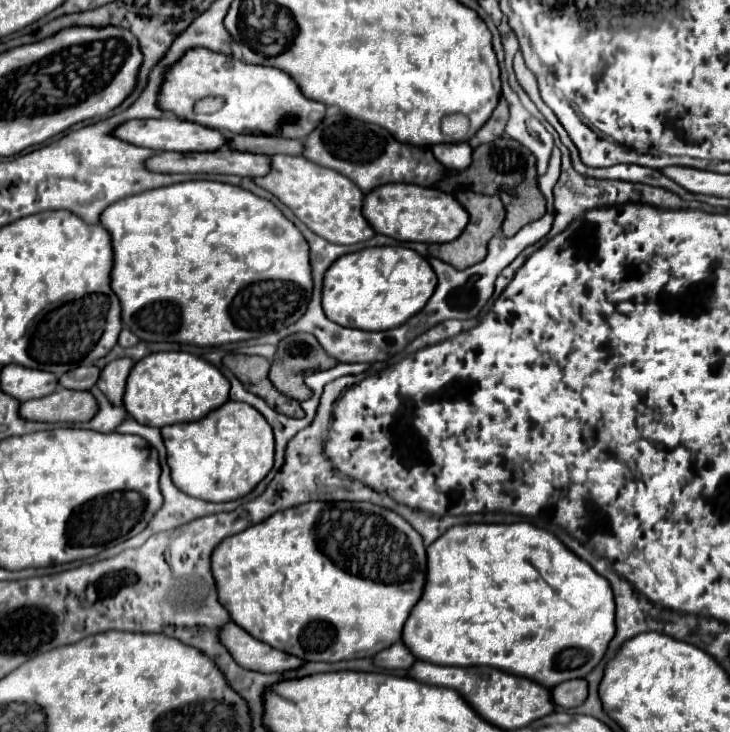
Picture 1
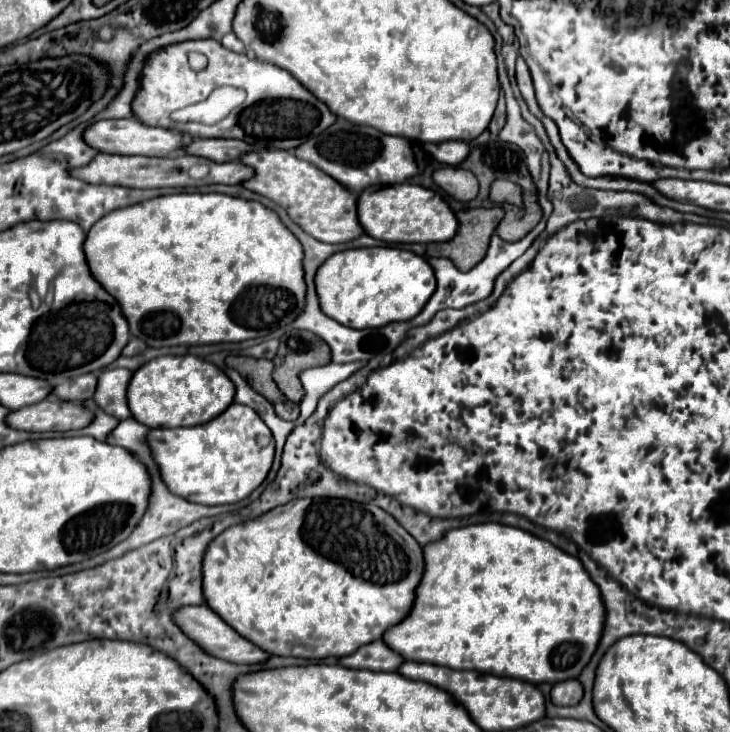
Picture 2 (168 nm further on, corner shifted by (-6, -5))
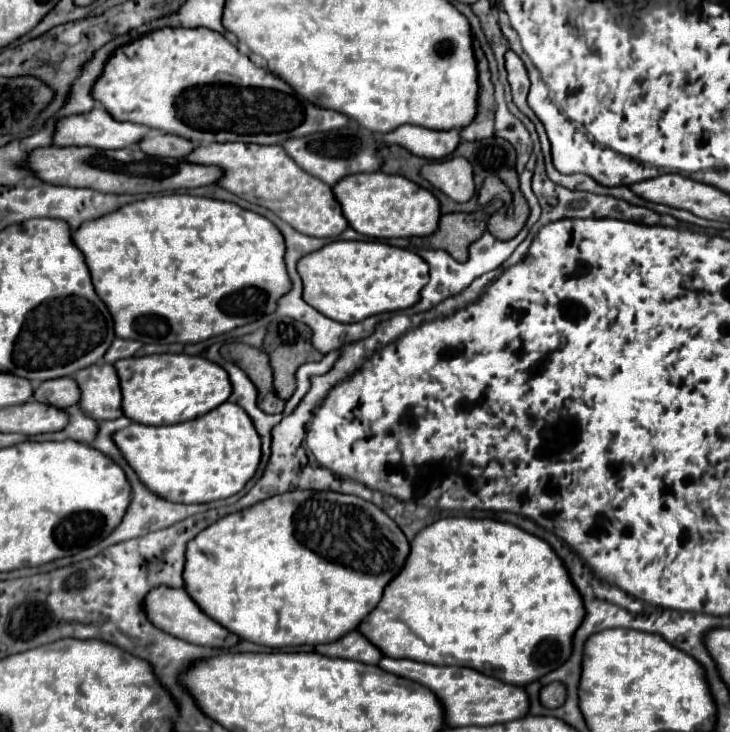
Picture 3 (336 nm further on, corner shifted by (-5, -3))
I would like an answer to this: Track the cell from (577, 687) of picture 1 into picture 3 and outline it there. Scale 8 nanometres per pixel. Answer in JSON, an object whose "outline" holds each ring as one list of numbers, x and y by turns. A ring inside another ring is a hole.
{"outline":[[550,683,550,685,542,687,540,701,548,709,560,707,566,701,566,687,564,687,564,683]]}

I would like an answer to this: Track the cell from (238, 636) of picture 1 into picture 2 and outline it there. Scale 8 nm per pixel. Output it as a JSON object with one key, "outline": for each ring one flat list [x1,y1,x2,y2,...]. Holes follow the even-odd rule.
{"outline":[[191,605,191,607,181,607,175,611,175,623,179,623,179,629,193,639,195,643,203,645,209,655,215,655,219,659,231,661,231,663,261,663,267,659,267,653,253,645,251,641,243,639,235,629,231,629,215,611,211,611,207,605]]}

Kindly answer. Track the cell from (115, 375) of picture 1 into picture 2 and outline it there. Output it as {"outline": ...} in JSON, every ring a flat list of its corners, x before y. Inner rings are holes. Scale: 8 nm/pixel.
{"outline":[[103,369,97,375,97,391,93,399,103,411,107,411,107,415,119,421,131,417,131,411,127,407,127,397,125,397,131,375,133,373,127,369]]}

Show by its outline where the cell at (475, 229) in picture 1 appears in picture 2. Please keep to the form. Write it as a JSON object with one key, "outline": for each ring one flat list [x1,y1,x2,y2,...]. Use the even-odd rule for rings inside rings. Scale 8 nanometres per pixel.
{"outline":[[461,209,455,217,459,221,457,235,451,241,427,245,427,257,447,257,459,271,469,271,487,253,489,237,503,219,503,209]]}

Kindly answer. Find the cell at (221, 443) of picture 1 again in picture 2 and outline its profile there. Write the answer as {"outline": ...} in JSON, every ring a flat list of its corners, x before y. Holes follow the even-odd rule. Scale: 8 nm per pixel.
{"outline":[[229,405,219,417,205,425,187,429,149,429,147,445,163,475,163,483,175,495,201,505,237,503,255,491,267,477,275,439,251,407]]}

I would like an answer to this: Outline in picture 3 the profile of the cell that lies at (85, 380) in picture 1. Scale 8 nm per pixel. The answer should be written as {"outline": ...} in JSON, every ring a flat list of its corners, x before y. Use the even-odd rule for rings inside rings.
{"outline":[[60,377,60,379,44,381,36,387,34,399,60,407,60,409,68,409,70,405,76,405,80,401,80,387,74,377]]}

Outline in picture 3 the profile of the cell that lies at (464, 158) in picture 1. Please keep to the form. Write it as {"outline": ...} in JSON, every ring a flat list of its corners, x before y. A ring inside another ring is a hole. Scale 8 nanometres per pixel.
{"outline":[[402,125,396,131,382,135,382,141,390,141,392,145,402,145,418,157,444,159,454,153,456,145,462,139,460,139,460,133,454,129,450,133,434,133,432,129]]}

